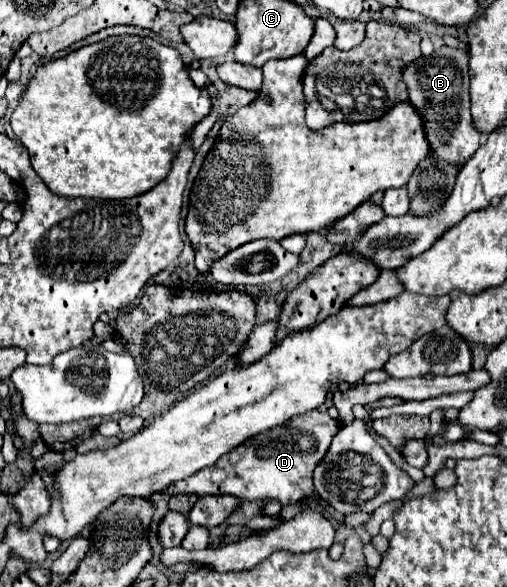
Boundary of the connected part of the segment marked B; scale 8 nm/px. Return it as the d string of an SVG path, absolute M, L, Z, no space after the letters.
M442 47L432 57L420 57L404 69L404 83L410 91L410 103L422 113L426 123L426 137L432 145L432 155L456 165L458 169L480 147L480 133L472 125L470 95L468 95L468 51Z

